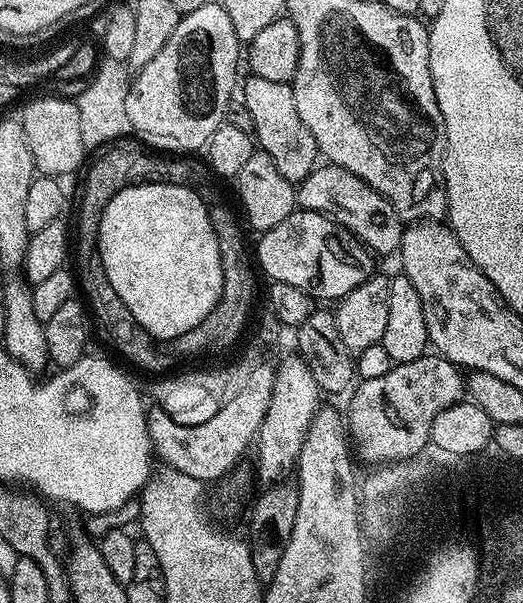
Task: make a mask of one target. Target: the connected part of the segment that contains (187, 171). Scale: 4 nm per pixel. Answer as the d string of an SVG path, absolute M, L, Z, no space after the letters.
M131 137L126 141L114 141L108 143L96 154L96 159L86 168L87 176L83 179L83 196L79 199L79 223L84 227L83 243L98 244L99 222L103 216L103 210L113 201L117 193L126 187L136 187L142 183L164 183L165 185L181 185L182 187L200 186L198 175L205 171L204 164L195 160L195 157L183 157L187 159L170 159L167 155L158 155L150 151L138 138Z

